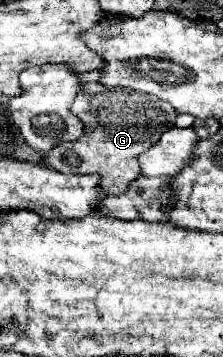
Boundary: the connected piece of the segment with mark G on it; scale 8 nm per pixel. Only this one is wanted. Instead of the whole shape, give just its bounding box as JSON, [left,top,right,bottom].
[43,82,177,194]

